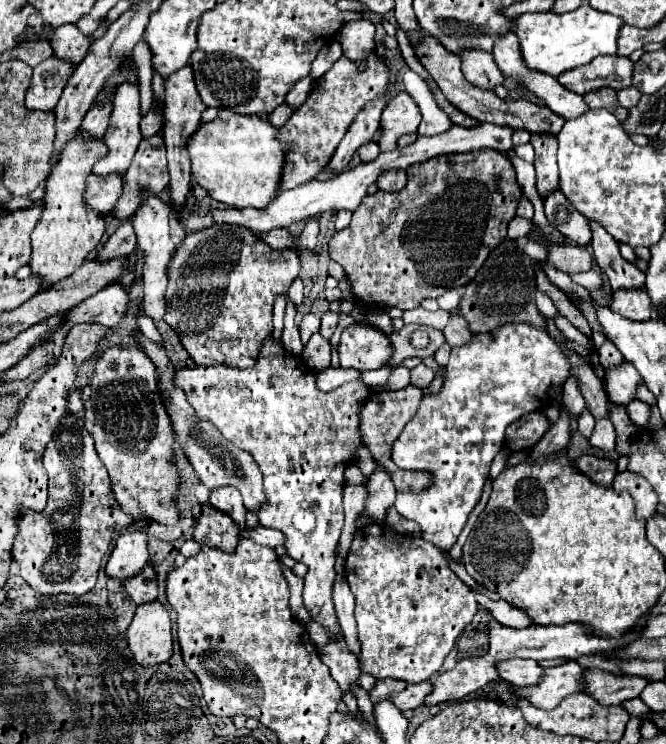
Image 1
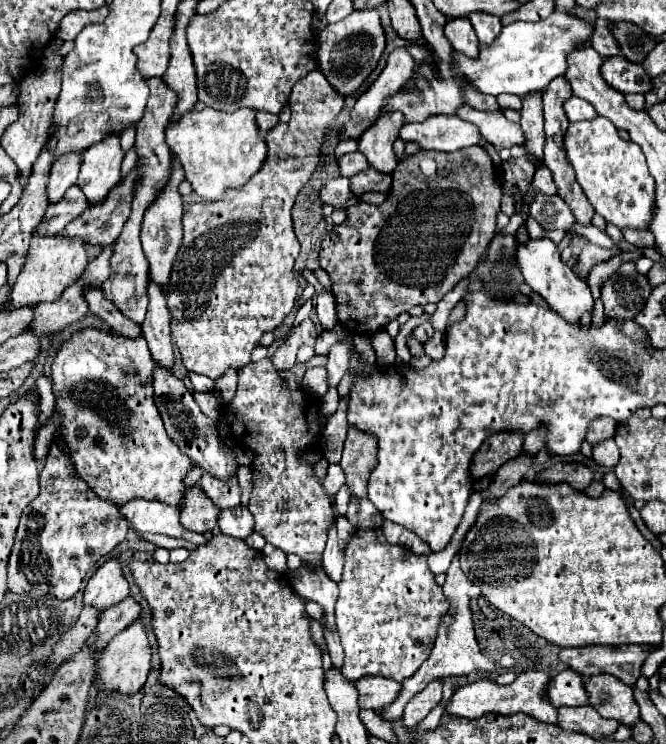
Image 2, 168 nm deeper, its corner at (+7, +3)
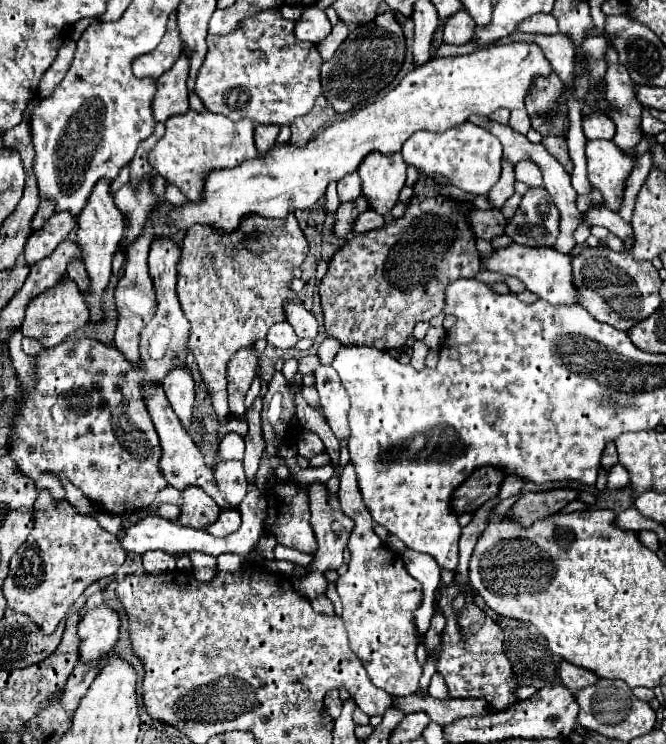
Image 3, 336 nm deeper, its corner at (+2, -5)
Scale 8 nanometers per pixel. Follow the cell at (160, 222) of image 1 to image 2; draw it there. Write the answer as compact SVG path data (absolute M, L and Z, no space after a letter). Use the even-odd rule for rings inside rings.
M156 283L148 285L148 299L150 305L148 305L146 319L142 323L142 331L154 361L170 371L176 359L172 333L170 333L170 311L166 305L166 297Z

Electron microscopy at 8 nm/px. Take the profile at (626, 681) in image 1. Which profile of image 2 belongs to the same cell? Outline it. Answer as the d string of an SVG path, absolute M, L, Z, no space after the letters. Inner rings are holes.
M564 669L562 673L550 677L546 685L546 699L554 707L582 707L586 705L588 693L584 689L584 679L572 671Z

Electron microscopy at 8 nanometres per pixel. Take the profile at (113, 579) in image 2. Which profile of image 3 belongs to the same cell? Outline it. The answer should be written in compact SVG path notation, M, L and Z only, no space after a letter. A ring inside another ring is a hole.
M107 603L85 609L83 619L79 621L79 639L81 639L81 659L93 663L113 649L119 639L121 619Z

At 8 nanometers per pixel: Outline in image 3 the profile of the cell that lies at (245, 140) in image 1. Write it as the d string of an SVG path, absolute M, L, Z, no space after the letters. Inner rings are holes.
M189 109L183 115L173 115L167 119L165 135L153 147L149 155L149 163L171 185L181 189L187 199L201 201L205 193L205 173L213 169L231 169L259 155L255 147L253 131L255 125L249 119L231 121L227 117L209 111L195 113Z

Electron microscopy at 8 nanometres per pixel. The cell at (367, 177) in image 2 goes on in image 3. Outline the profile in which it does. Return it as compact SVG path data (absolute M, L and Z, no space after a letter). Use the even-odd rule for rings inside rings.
M361 195L357 197L355 201L347 201L347 203L341 203L337 213L335 213L335 233L339 237L345 237L349 231L351 231L351 225L355 221L355 217L363 211L369 209L369 201Z

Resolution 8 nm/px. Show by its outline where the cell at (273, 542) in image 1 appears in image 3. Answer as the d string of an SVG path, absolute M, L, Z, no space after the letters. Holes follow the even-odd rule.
M223 509L215 525L209 525L209 529L205 531L213 533L215 537L227 537L235 533L239 527L241 527L241 513L237 509Z

